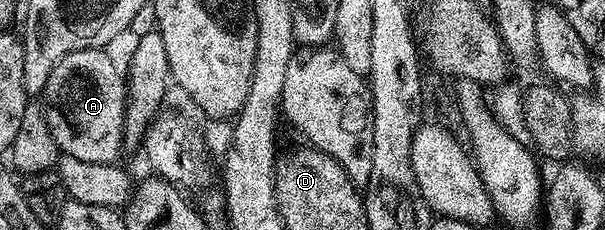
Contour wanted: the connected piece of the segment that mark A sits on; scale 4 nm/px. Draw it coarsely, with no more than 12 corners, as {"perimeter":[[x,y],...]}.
{"perimeter":[[104,49],[52,67],[42,109],[61,154],[111,165],[126,81]]}

